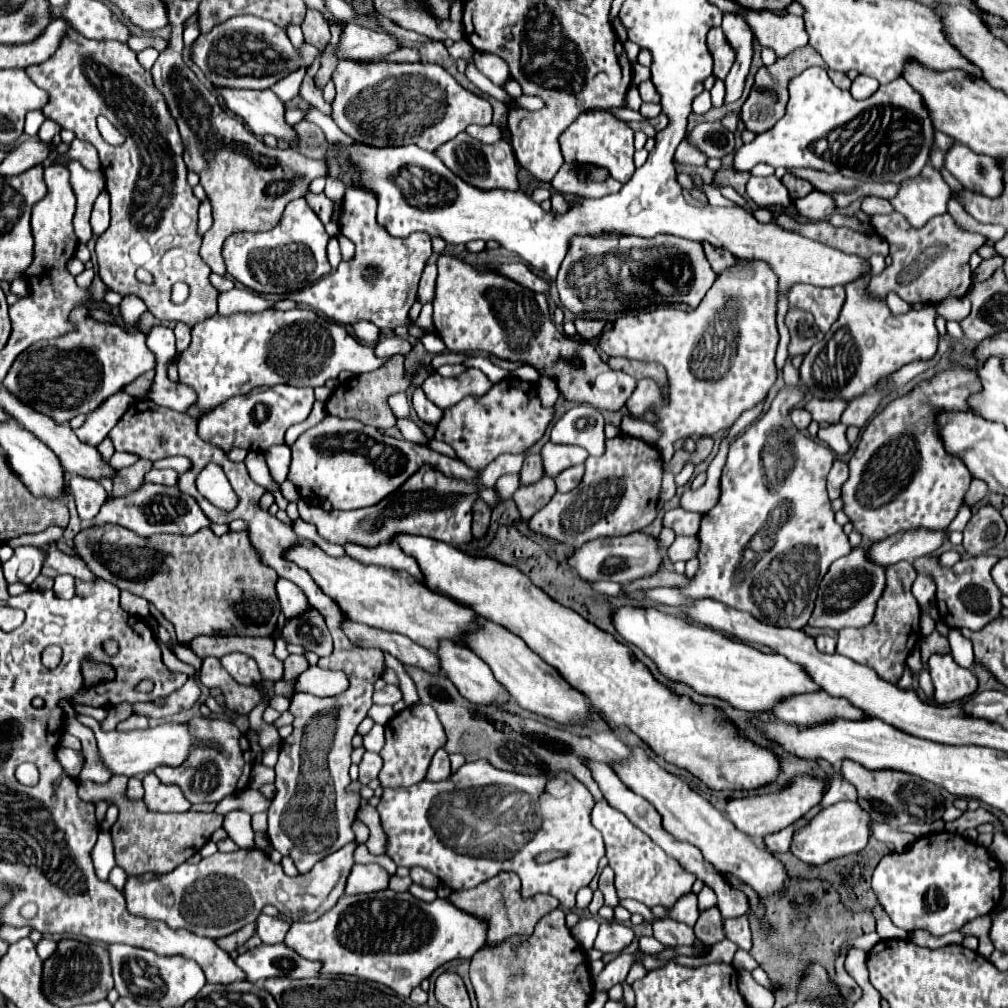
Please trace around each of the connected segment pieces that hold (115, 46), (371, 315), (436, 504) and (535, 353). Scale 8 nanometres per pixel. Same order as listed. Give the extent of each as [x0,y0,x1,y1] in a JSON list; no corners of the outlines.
[[25,30,217,326],[291,188,431,330],[299,454,525,548],[433,254,637,410]]

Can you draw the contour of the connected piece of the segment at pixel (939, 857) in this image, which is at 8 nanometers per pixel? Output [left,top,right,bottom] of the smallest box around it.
[873,832,1001,936]

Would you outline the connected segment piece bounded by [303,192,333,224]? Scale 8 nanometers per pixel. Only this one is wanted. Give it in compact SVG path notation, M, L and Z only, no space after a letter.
M305 194L303 196L309 206L313 208L313 212L317 212L317 218L321 218L323 224L329 224L331 222L331 212L333 212L333 200L329 200L325 194Z

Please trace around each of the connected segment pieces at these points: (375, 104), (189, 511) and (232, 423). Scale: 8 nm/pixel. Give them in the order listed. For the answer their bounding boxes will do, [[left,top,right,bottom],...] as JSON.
[[331,58,491,152],[91,482,211,538],[197,384,315,454]]

